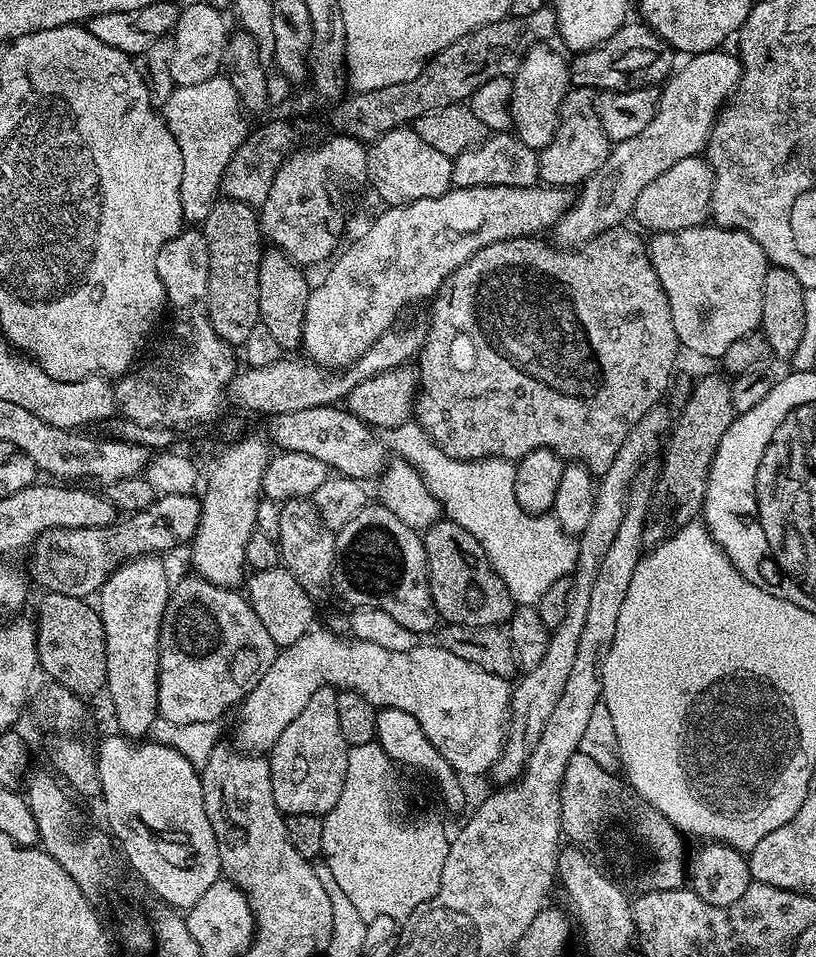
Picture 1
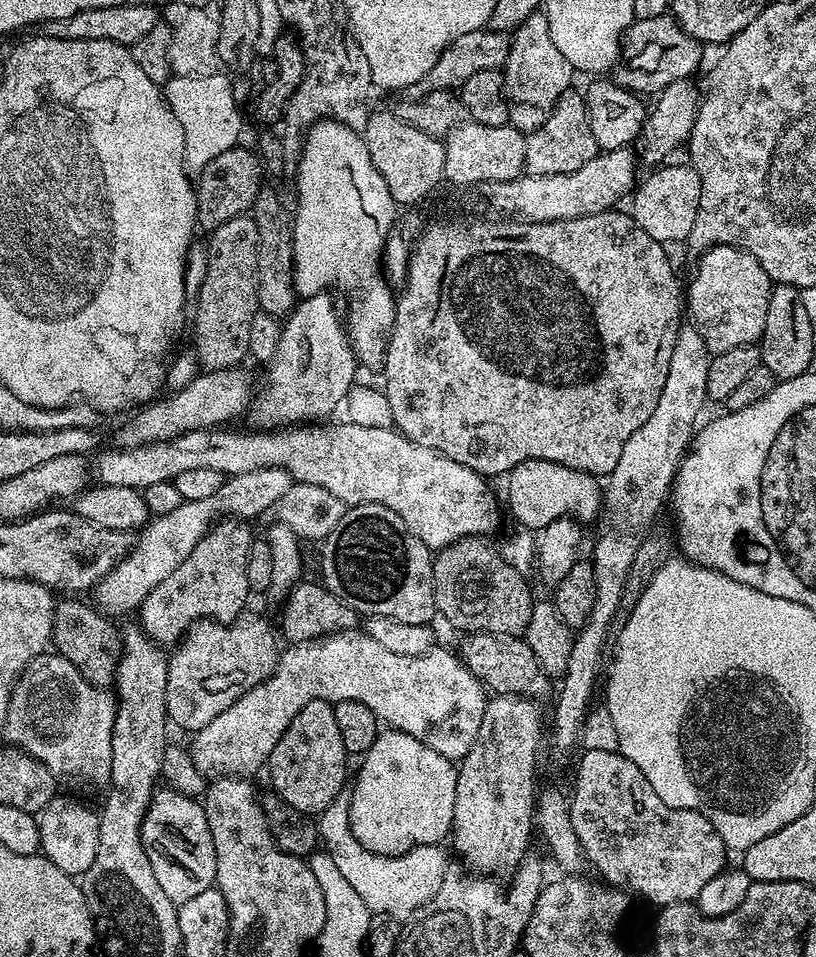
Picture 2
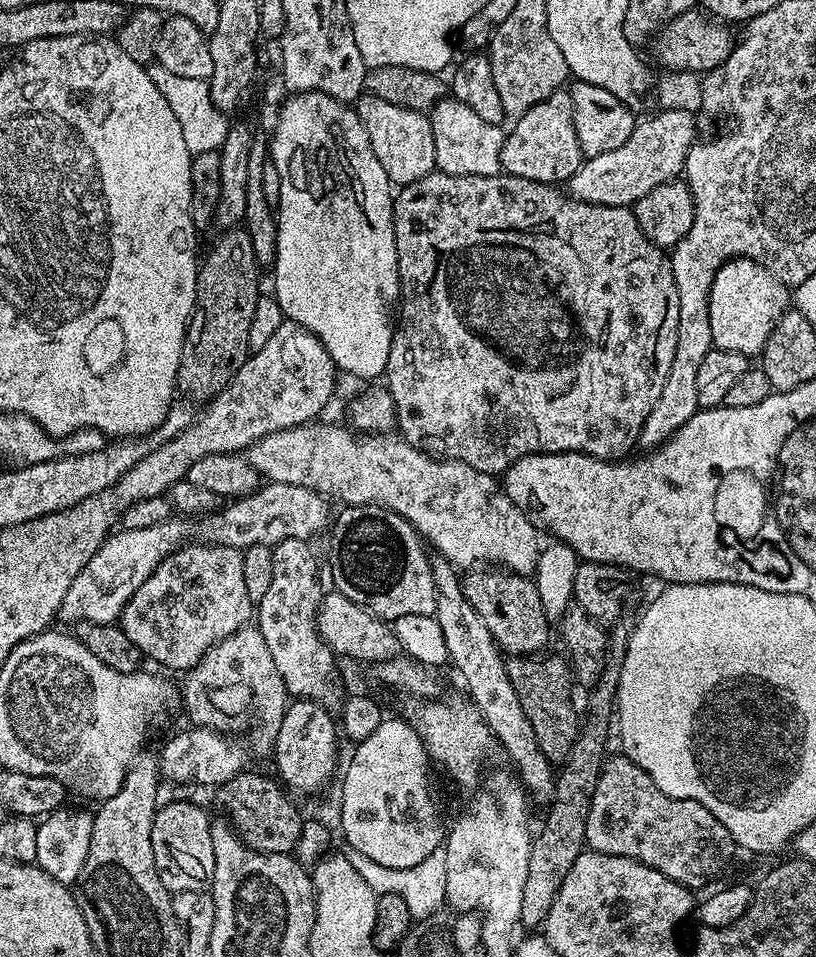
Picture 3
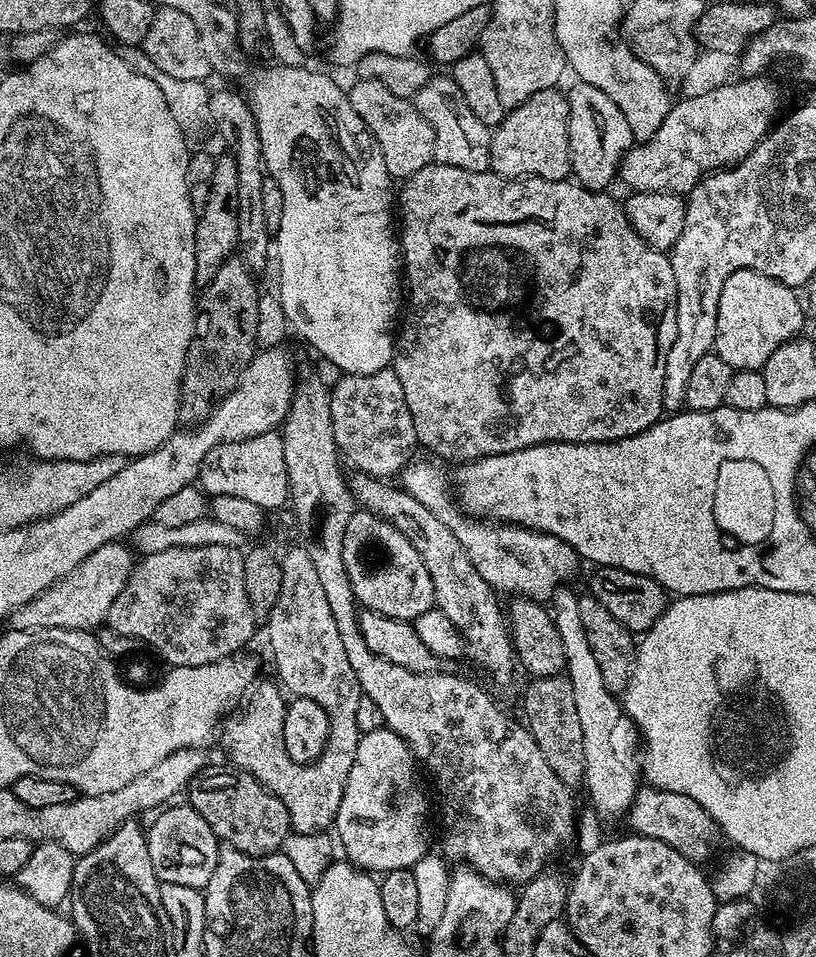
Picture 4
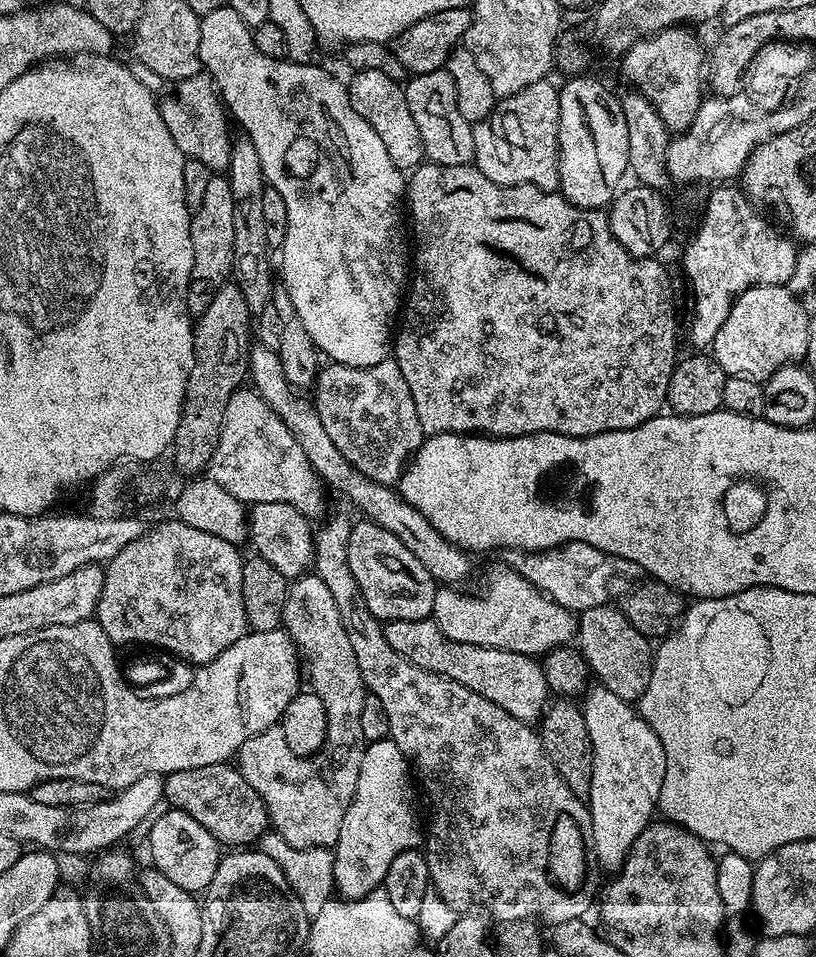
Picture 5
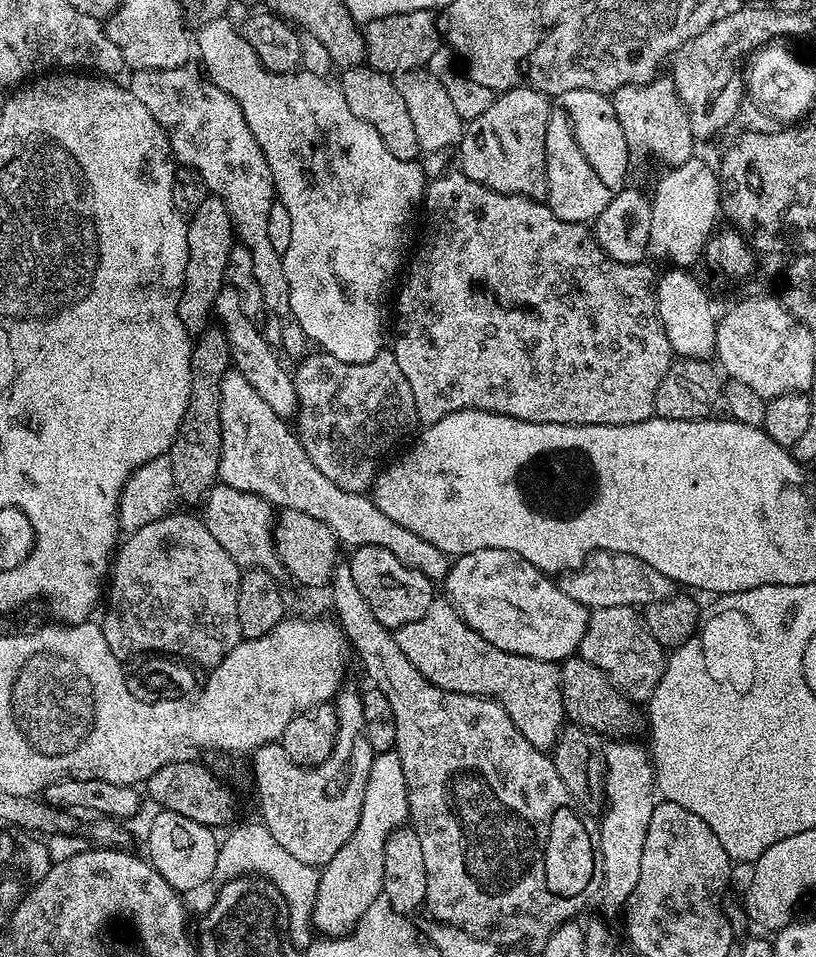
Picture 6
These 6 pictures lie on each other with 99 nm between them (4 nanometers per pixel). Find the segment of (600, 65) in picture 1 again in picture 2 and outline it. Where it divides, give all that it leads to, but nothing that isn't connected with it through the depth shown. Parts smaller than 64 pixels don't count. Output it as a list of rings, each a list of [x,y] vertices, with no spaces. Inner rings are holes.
[[[671,15],[633,19],[622,37],[620,58],[614,69],[615,83],[637,94],[658,94],[670,86],[670,82],[695,77],[695,72],[700,68],[700,59],[704,56],[703,50],[701,41],[686,34]]]

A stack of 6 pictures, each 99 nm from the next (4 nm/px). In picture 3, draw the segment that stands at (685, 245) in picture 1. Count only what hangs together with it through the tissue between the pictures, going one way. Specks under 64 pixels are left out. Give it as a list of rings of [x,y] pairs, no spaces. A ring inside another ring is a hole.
[[[728,260],[716,272],[708,295],[710,334],[715,347],[734,350],[749,358],[763,353],[766,342],[784,312],[790,308],[790,288],[766,266],[753,260]]]

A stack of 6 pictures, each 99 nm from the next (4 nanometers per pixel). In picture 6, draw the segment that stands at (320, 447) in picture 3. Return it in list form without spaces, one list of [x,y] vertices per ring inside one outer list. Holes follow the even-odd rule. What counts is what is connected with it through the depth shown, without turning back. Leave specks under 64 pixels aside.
[[[591,552],[585,556],[582,566],[563,573],[558,583],[567,596],[589,610],[606,606],[647,606],[662,602],[678,592],[676,581],[666,578],[666,574],[661,574],[659,570],[654,570],[654,566],[649,566],[642,558],[621,552]]]

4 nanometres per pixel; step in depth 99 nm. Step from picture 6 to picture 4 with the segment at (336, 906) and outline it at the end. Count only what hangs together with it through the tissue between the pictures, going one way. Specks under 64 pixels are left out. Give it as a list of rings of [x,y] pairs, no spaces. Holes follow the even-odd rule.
[[[386,726],[361,735],[334,825],[335,839],[339,847],[340,844],[344,847],[343,855],[349,864],[355,864],[369,874],[383,874],[403,868],[413,869],[422,857],[429,855],[428,802],[416,768],[419,774],[417,761],[408,744]]]

